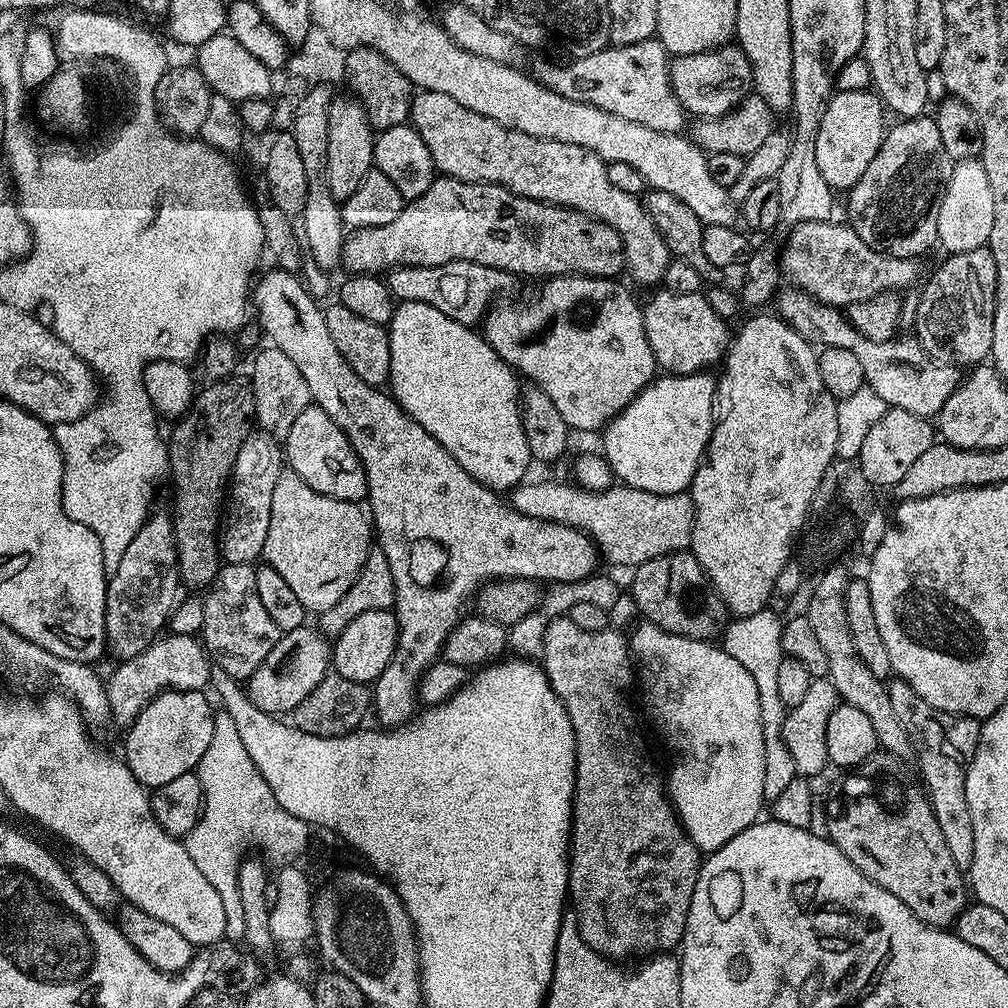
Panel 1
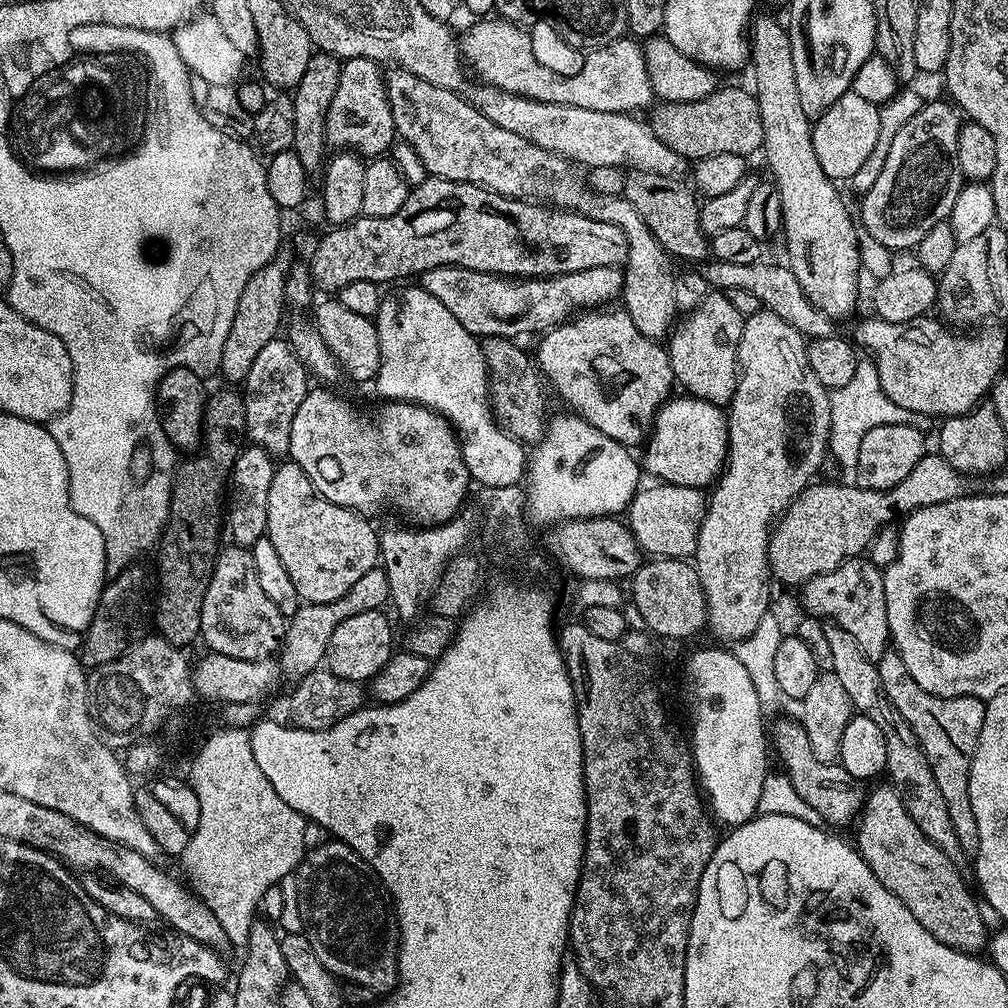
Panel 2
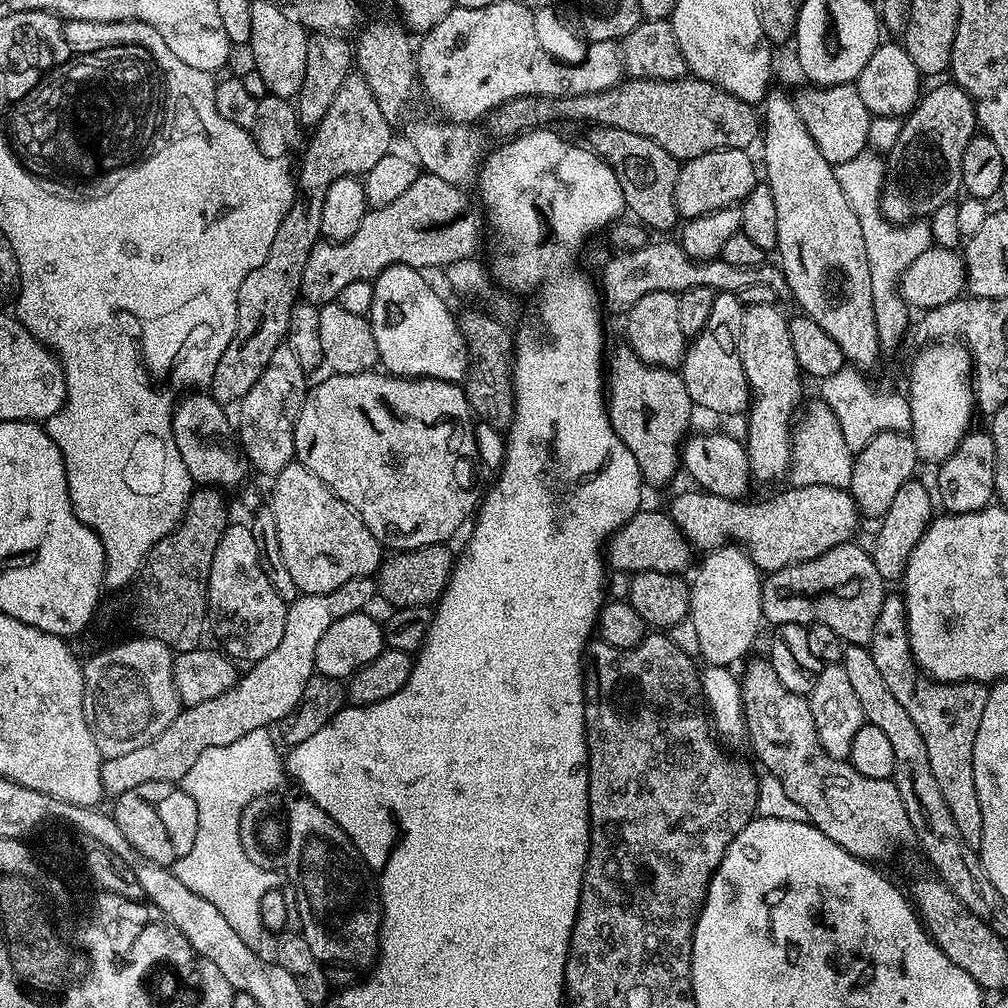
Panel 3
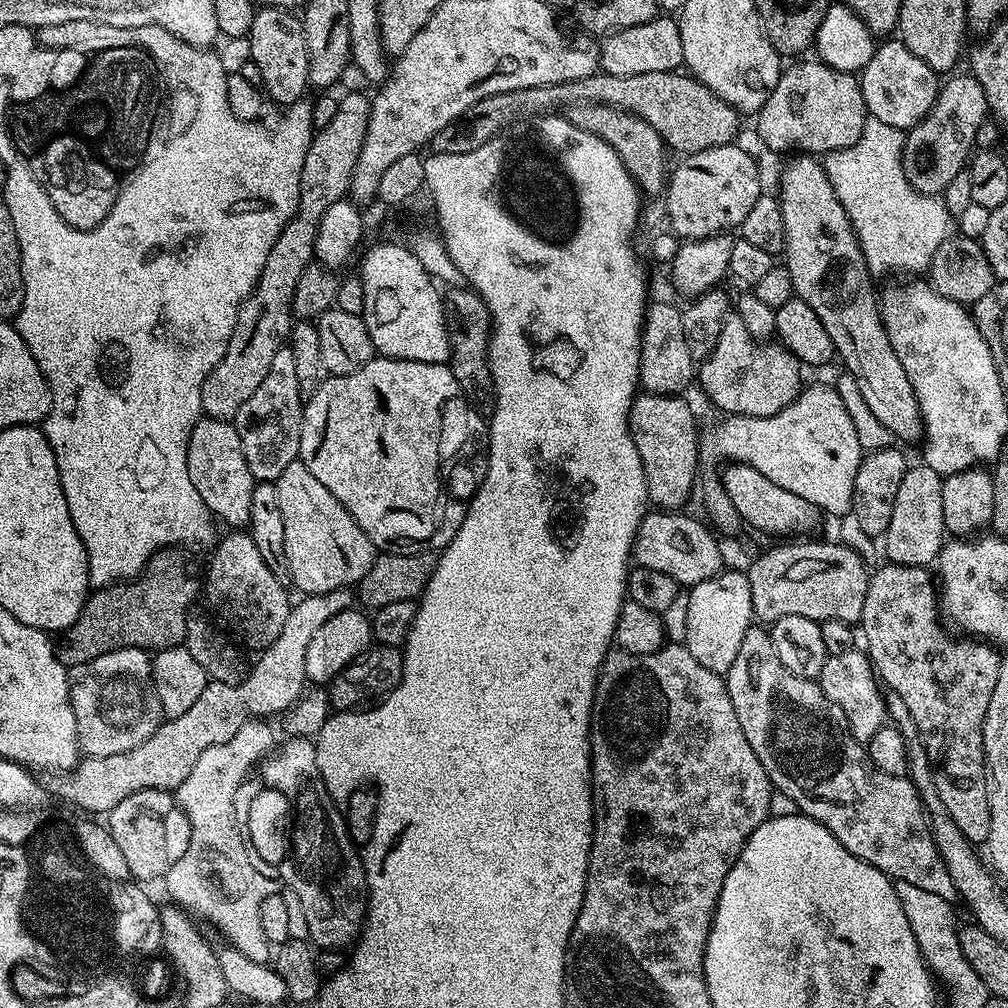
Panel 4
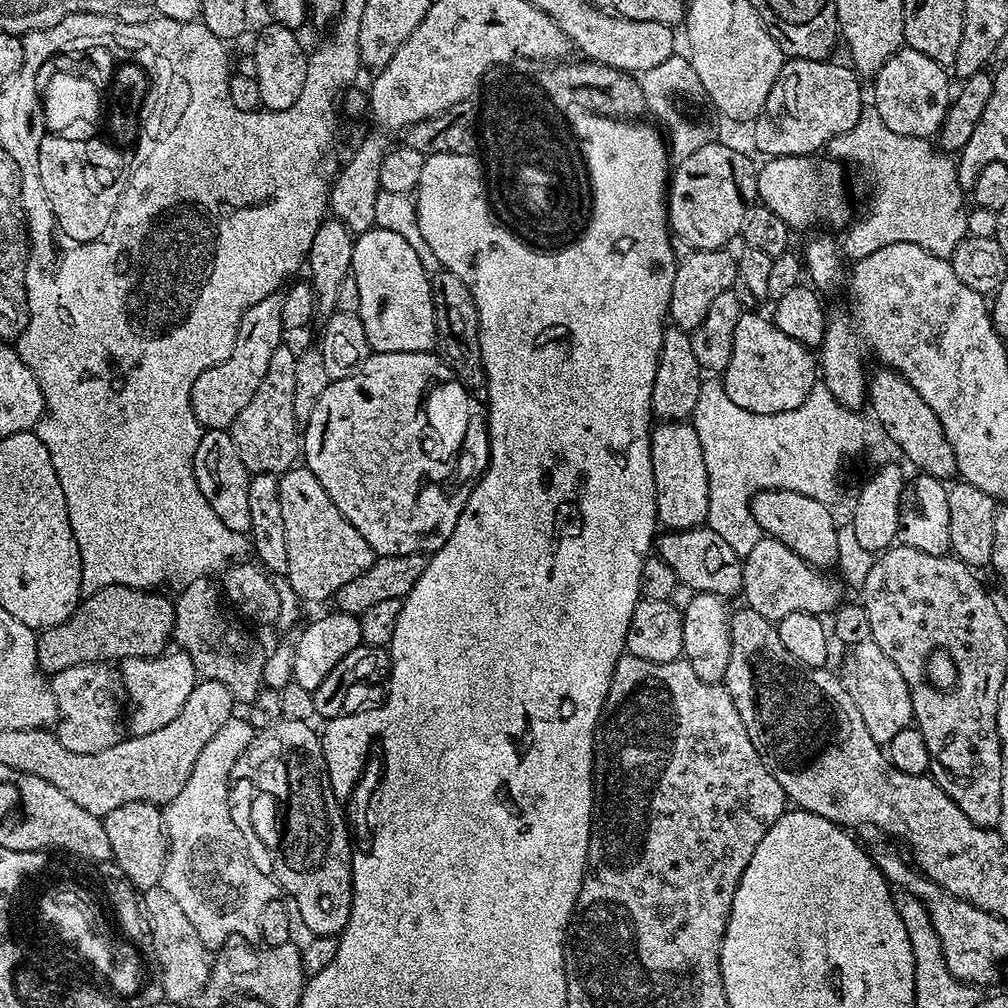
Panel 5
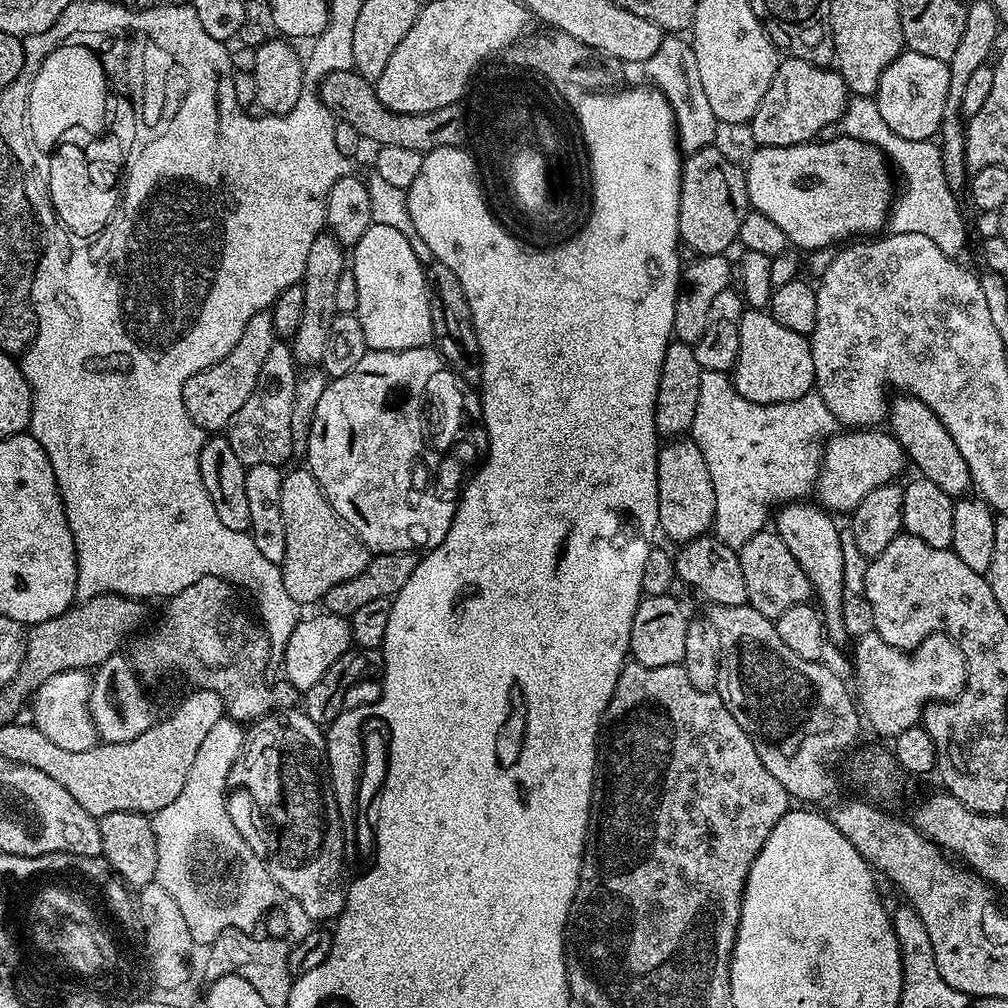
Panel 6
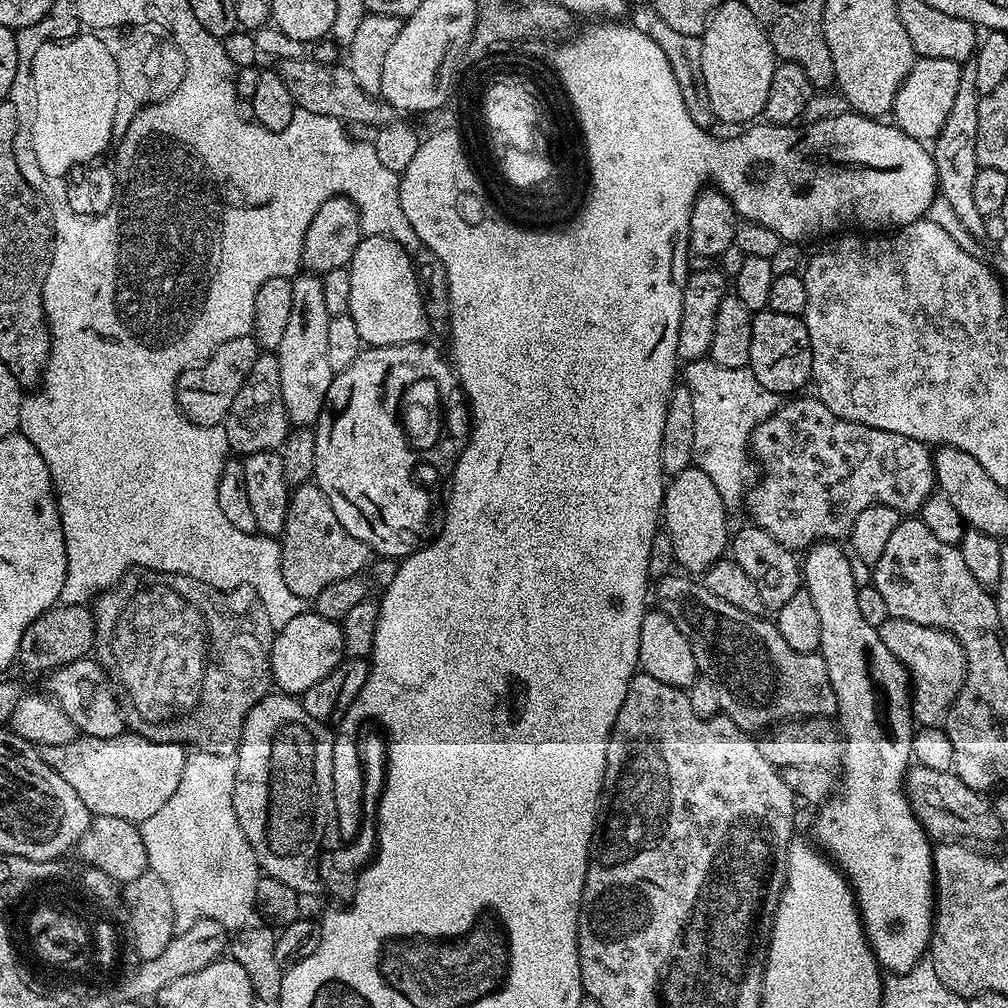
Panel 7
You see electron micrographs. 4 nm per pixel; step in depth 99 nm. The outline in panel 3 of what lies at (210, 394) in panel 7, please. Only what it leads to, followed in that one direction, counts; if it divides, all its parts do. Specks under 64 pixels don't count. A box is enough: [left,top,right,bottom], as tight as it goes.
[210,74,394,406]

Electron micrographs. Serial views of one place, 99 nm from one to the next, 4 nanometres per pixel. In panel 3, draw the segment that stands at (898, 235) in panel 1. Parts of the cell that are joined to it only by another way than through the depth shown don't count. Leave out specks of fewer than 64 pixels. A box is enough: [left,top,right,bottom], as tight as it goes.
[880,82,977,224]

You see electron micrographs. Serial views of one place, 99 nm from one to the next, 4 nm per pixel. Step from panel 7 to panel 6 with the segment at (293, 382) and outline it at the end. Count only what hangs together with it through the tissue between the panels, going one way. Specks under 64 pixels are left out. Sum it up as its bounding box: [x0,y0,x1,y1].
[290,235,346,366]

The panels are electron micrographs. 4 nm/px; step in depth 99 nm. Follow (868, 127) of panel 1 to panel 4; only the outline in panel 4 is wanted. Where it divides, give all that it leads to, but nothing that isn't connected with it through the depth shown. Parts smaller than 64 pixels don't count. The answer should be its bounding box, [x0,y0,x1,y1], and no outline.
[756,62,866,154]

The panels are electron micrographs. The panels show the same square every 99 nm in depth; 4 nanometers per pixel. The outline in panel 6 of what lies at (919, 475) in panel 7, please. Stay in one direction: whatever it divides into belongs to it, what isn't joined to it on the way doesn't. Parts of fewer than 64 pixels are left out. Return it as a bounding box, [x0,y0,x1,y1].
[814,430,906,514]

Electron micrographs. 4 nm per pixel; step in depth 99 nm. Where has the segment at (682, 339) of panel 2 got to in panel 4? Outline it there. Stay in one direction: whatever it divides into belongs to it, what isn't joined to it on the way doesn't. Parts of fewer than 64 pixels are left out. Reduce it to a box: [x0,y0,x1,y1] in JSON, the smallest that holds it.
[698,314,802,416]

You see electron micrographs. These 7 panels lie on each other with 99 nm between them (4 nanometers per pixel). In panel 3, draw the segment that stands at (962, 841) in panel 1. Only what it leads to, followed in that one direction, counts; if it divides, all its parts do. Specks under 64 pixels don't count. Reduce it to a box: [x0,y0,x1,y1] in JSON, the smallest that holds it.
[870,595,989,846]

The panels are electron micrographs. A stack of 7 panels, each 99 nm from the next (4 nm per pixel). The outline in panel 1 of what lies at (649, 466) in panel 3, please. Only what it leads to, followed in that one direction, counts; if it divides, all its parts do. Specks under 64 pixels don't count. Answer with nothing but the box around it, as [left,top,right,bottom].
[482,274,657,433]

